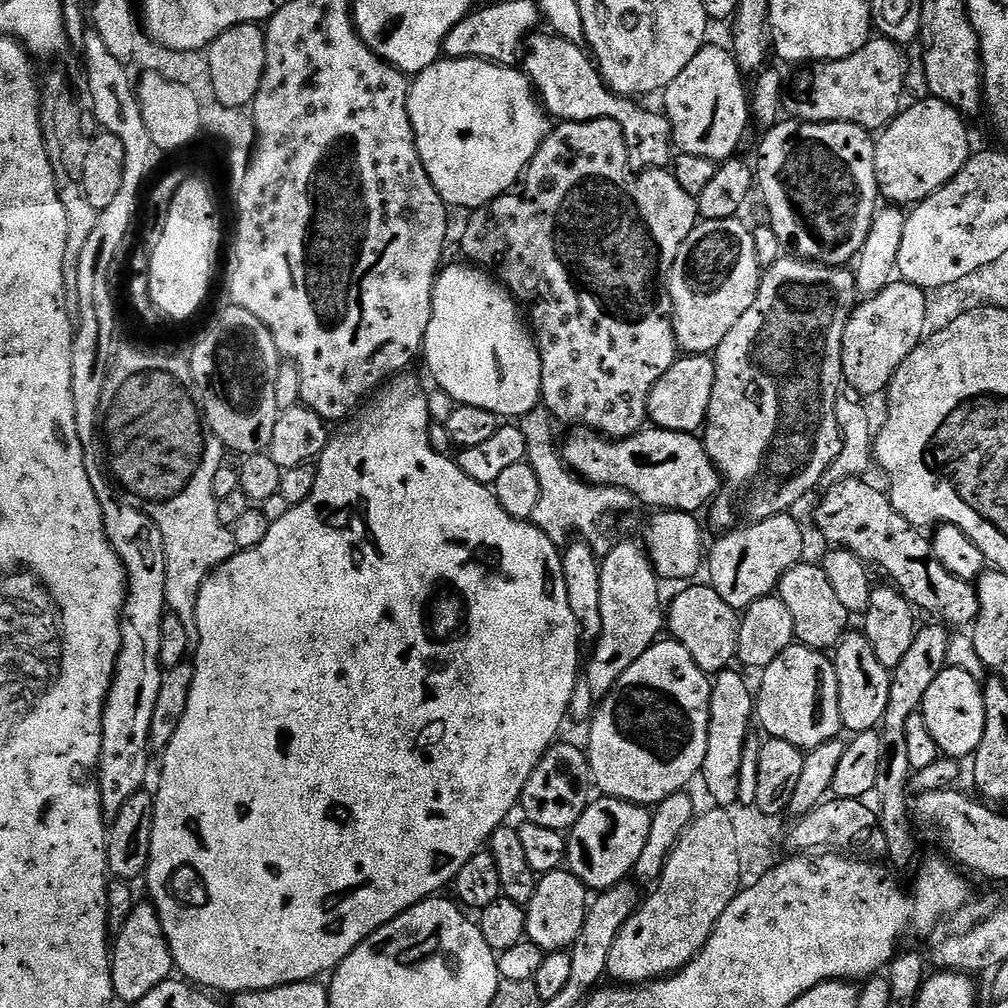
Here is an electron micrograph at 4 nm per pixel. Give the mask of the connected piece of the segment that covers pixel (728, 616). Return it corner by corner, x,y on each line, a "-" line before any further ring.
693,583
691,586
693,588
688,588
685,590
685,592
680,592
677,594
676,597
673,598
672,600
672,609
669,607
666,612
666,628
667,631
672,631
672,636
671,639
675,641
677,645
685,653
688,653
690,658
697,664
698,667
700,667
701,671
707,674
719,674
726,669
729,669
733,664
731,662
734,662
737,659
737,652
739,650
739,634
740,634
740,627
742,625
742,616
737,609
730,607
730,605
727,604
727,602
722,598
722,594
718,594
712,587
710,587
707,583
704,584
696,584

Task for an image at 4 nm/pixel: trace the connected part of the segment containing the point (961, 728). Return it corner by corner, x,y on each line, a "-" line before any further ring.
944,667
938,678
934,678
930,690
926,690
922,715
930,736
938,742
945,757
968,758
978,750
978,742
982,742
986,730
984,689
981,681
976,681
966,669
952,667

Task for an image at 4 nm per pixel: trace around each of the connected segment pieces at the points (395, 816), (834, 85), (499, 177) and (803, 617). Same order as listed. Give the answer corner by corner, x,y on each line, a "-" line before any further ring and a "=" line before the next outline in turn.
400,374
389,379
359,411
349,415
337,427
341,427
337,432
335,429
331,433
326,450
315,465
316,481
313,482
308,497
301,504
294,505
289,512
282,513
277,520
273,519
269,532
260,545
237,551
225,564
214,569
198,594
196,613
200,640
194,646
194,682
190,686
190,702
186,702
186,714
182,714
182,722
178,722
174,738
170,738
168,745
162,749
164,761
160,764
160,785
154,788
146,881
148,880
148,892
152,895
149,896
151,903
156,905
156,913
160,916
160,925
168,940
168,948
172,951
175,967
182,975
189,976
184,978
193,985
213,993
257,992
323,977
323,972
331,973
367,936
428,897
443,893
443,888
447,884
449,887
455,881
458,870
462,870
462,866
466,866
466,862
470,862
474,854
482,851
498,829
505,827
507,820
504,819
511,814
512,808
514,812
519,805
522,790
526,782
530,782
530,774
534,774
540,759
557,743
559,736
556,735
564,724
564,715
567,714
568,707
572,704
572,695
576,692
576,676
578,680
582,672
580,626
567,596
561,549
533,523
515,520
510,514
506,514
506,510
502,510
502,506
496,501
493,489
469,478
455,459
447,460
442,453
432,449
432,440
428,437
430,417
426,388
408,375
=
869,39
846,58
817,63
812,73
801,74
796,84
800,105
795,112
801,121
847,122
869,130
883,130
900,115
900,99
908,80
908,56
897,41
876,39
=
447,58
437,60
435,64
430,65
411,81
408,90
408,117
412,123
412,134
420,161
424,163
424,169
428,177
432,179
432,185
444,199
445,205
457,204
460,208
468,208
467,210
483,208
500,197
503,192
509,192
512,188
517,187
518,181
528,171
529,162
534,158
534,154
542,146
542,142
550,131
549,117
546,115
528,76
519,67
497,64
491,60
450,60
=
798,563
780,579
778,598
786,604
794,620
795,639
807,648
835,649
849,631
850,609
838,602
834,587
819,564

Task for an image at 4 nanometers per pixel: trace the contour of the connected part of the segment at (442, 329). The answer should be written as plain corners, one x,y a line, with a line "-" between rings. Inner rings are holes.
463,263
447,265
437,275
423,359
428,359
435,383
457,405
469,404
501,418
524,417
542,400
542,362
535,335
522,315
521,305
499,279

